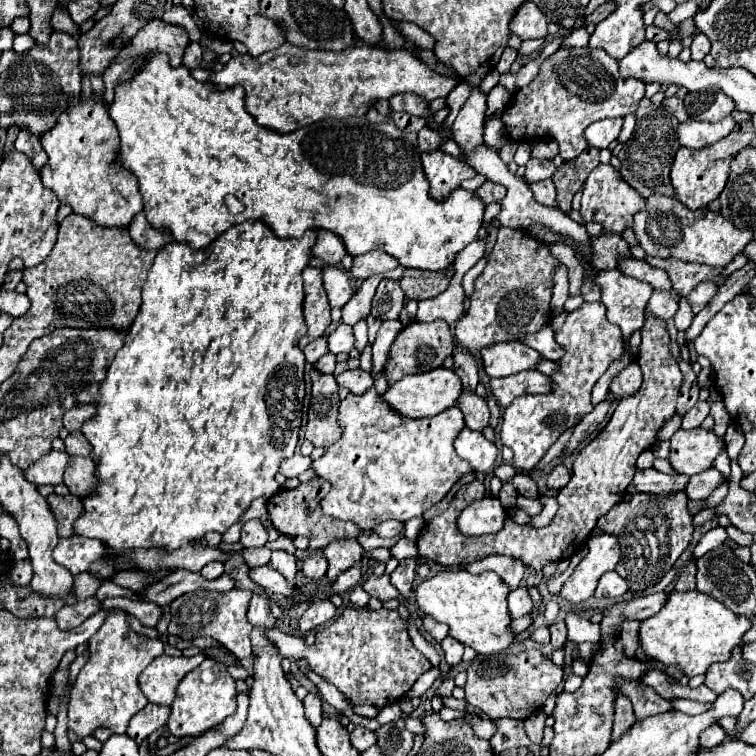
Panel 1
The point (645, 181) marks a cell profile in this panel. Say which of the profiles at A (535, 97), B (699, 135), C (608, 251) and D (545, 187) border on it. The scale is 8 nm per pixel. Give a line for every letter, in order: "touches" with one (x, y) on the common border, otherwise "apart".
A: touches (638, 104)
B: touches (676, 135)
C: apart
D: apart

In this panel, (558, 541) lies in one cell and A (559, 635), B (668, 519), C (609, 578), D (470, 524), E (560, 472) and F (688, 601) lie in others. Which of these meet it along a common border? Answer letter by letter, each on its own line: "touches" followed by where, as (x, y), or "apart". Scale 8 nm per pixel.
A: apart
B: touches (607, 513)
C: apart
D: touches (476, 535)
E: touches (569, 482)
F: apart

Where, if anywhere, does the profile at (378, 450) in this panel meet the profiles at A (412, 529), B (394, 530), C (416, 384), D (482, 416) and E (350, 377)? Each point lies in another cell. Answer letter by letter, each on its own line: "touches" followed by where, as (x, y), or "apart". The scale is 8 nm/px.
A: touches (413, 518)
B: touches (388, 520)
C: touches (411, 417)
D: touches (462, 413)
E: touches (363, 393)

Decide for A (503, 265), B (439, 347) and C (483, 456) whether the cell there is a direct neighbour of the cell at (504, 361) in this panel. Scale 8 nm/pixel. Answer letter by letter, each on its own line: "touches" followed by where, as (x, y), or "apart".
A: touches (500, 342)
B: apart
C: apart

